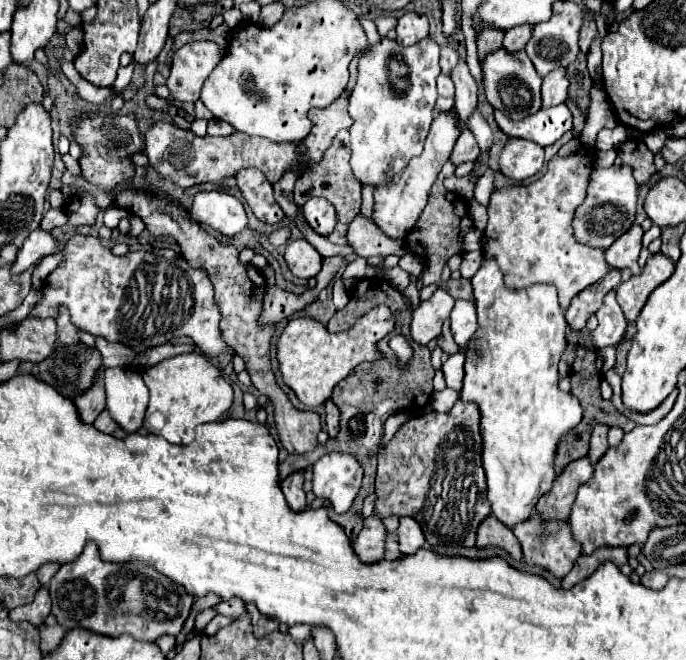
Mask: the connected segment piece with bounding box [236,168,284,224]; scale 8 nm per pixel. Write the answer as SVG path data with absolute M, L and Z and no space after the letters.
M244 168L236 174L236 182L258 220L264 220L268 224L284 220L284 212L274 200L274 186L266 180L260 170Z

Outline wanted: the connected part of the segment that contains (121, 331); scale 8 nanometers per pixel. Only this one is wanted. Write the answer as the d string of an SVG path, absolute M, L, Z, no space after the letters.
M72 236L66 246L66 260L46 278L44 298L30 312L32 316L48 318L58 316L58 306L66 304L70 308L72 324L94 334L104 336L110 342L124 342L134 350L142 352L150 346L166 344L172 336L190 336L206 356L218 356L222 352L232 352L224 338L220 336L220 310L216 308L212 282L204 268L190 266L178 252L170 248L160 248L154 252L128 252L126 256L114 256L108 248L100 244L94 236Z

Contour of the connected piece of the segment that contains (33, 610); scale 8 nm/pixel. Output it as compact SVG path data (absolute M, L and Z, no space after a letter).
M40 588L36 592L34 602L10 610L10 620L14 620L14 622L24 622L26 620L26 622L32 622L32 624L40 626L50 616L50 610L52 610L50 592L48 592L48 588Z

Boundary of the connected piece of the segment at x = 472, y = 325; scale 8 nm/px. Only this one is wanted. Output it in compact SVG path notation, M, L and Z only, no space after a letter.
M456 300L456 306L450 314L450 322L452 322L454 340L458 346L462 346L460 350L464 350L478 326L476 324L476 304L472 300Z

